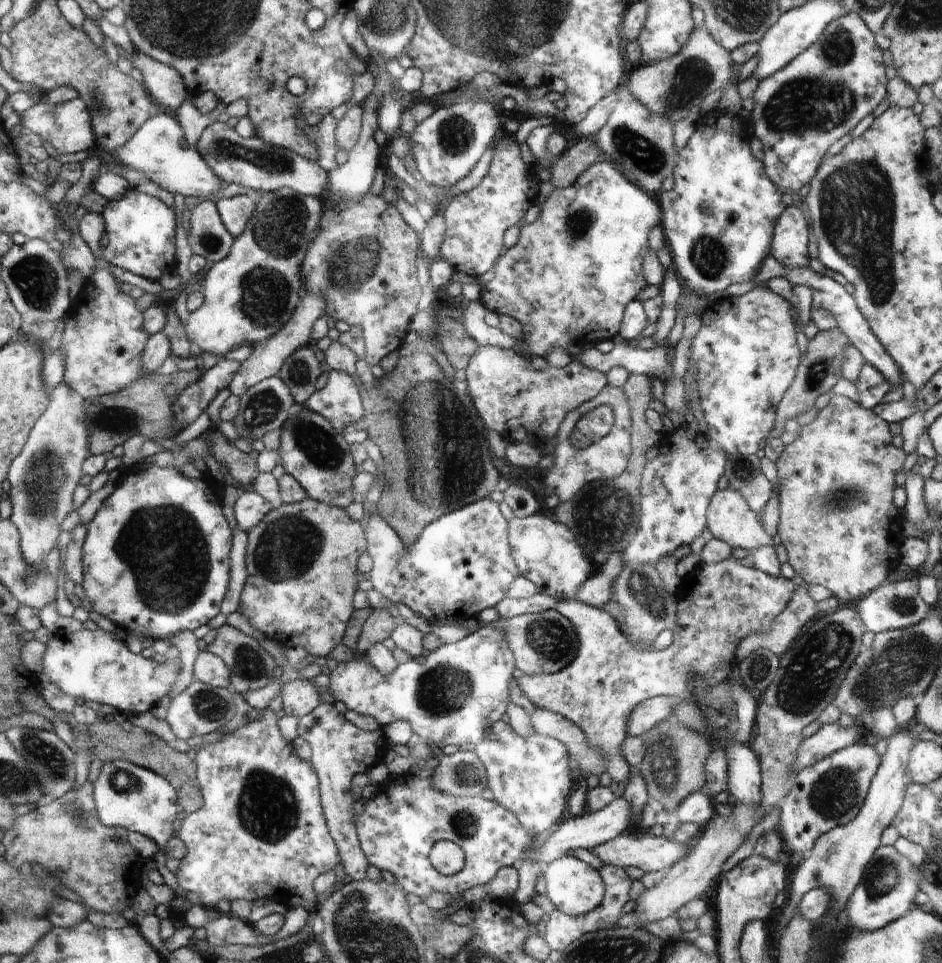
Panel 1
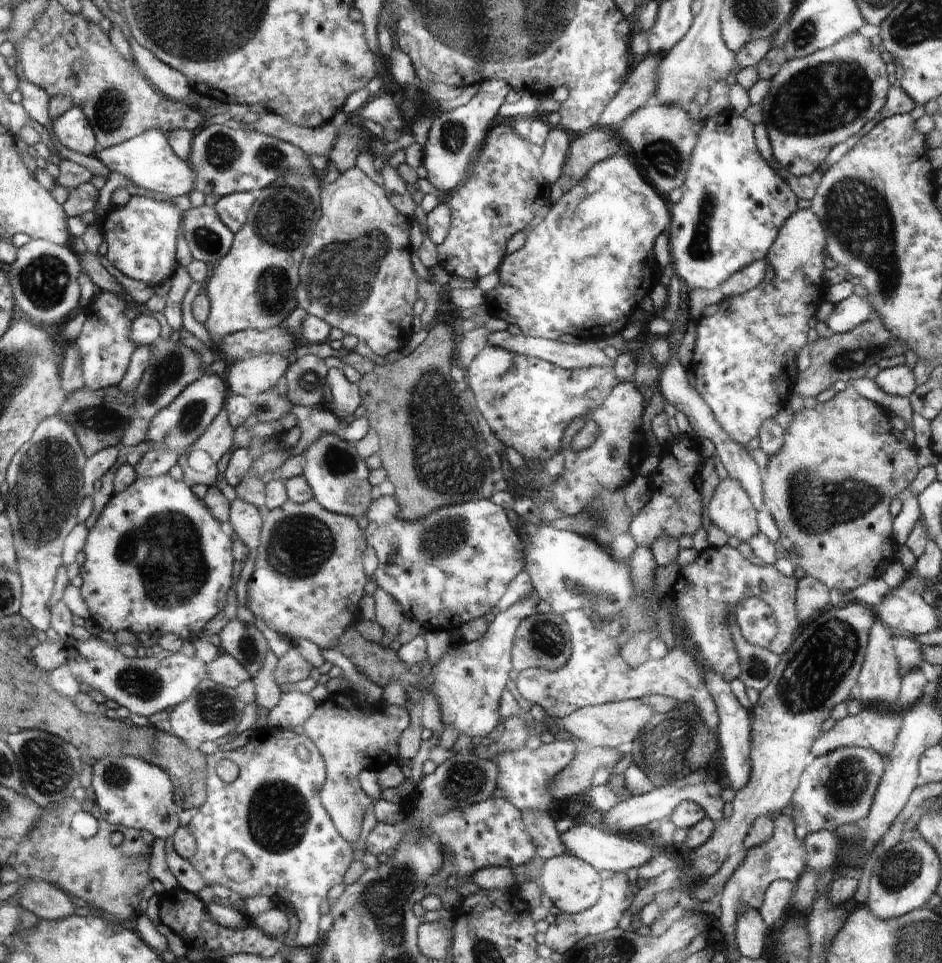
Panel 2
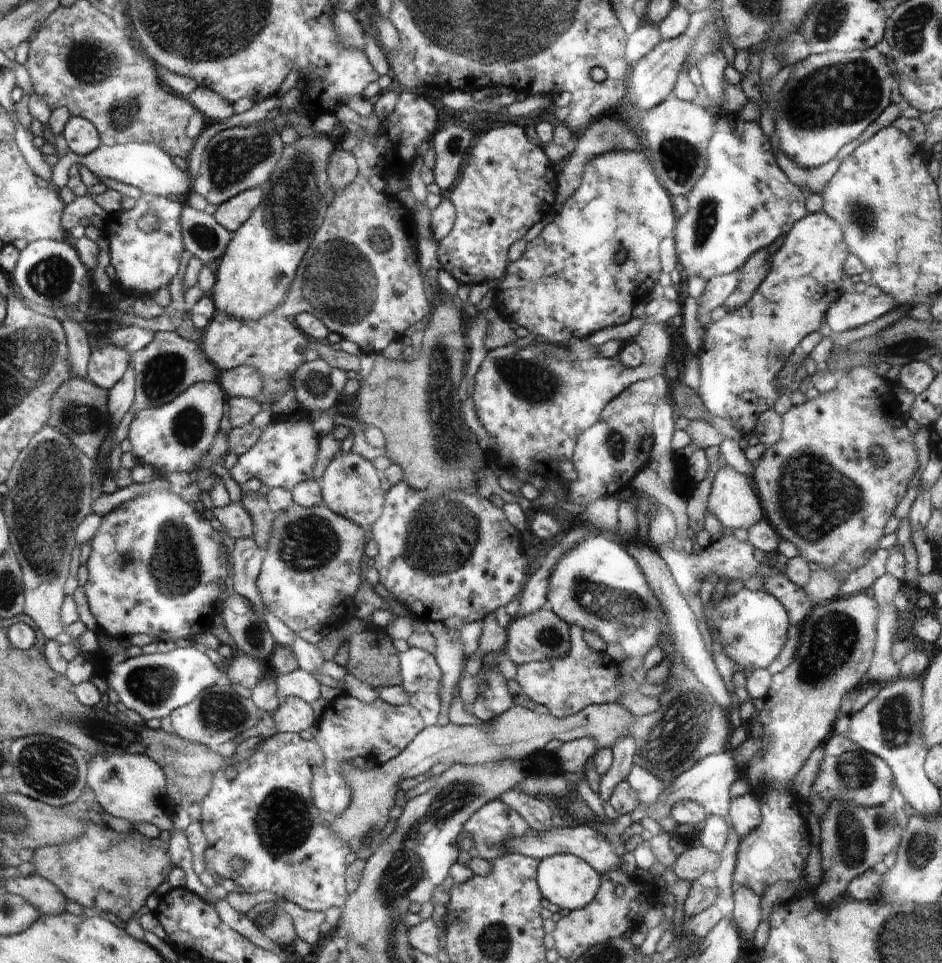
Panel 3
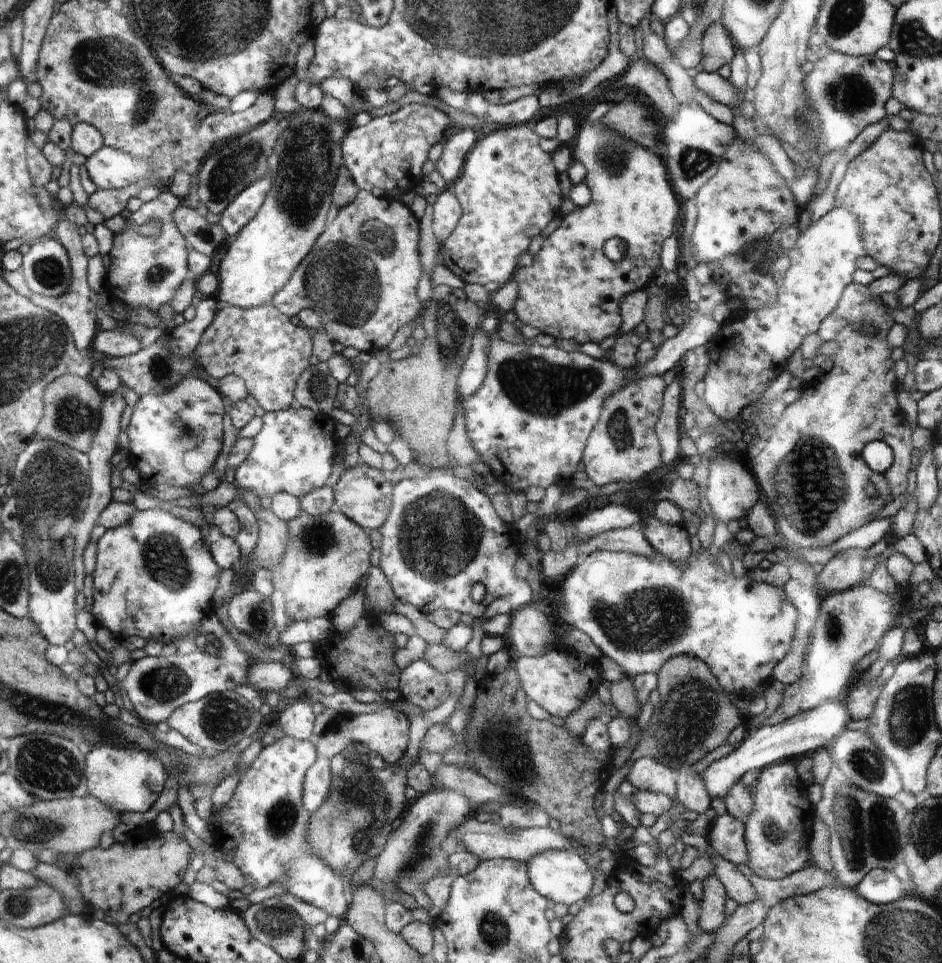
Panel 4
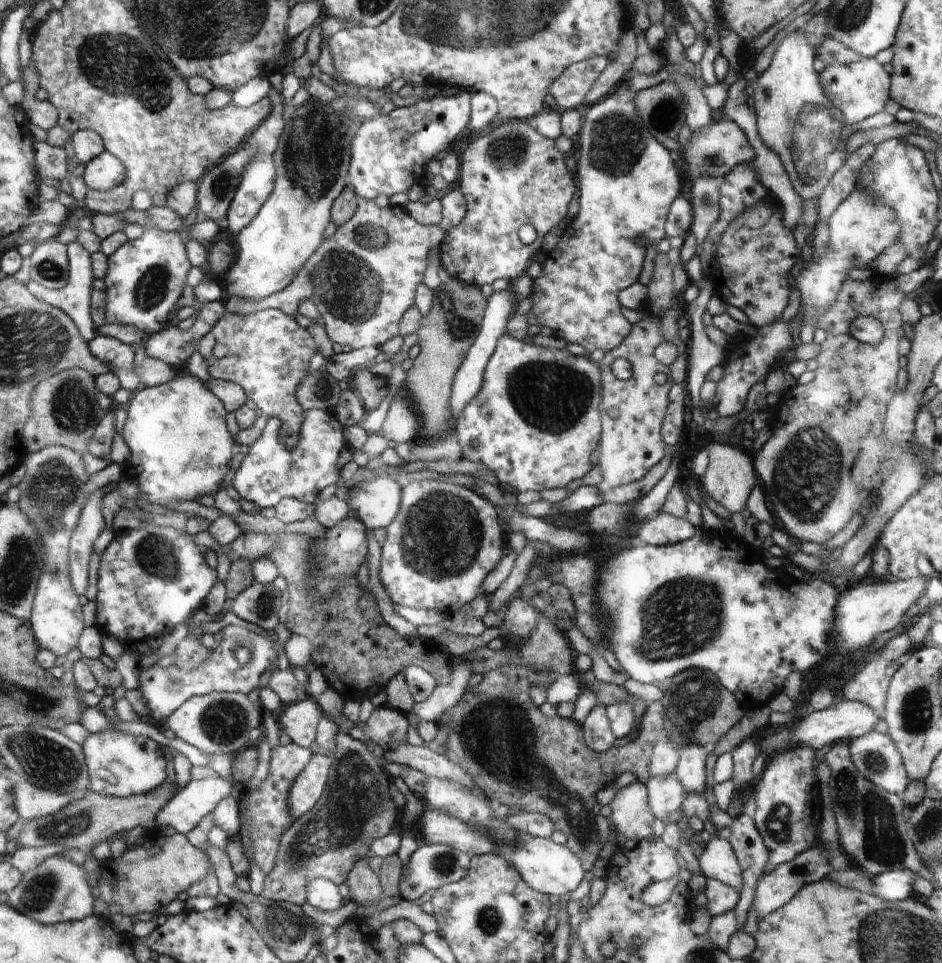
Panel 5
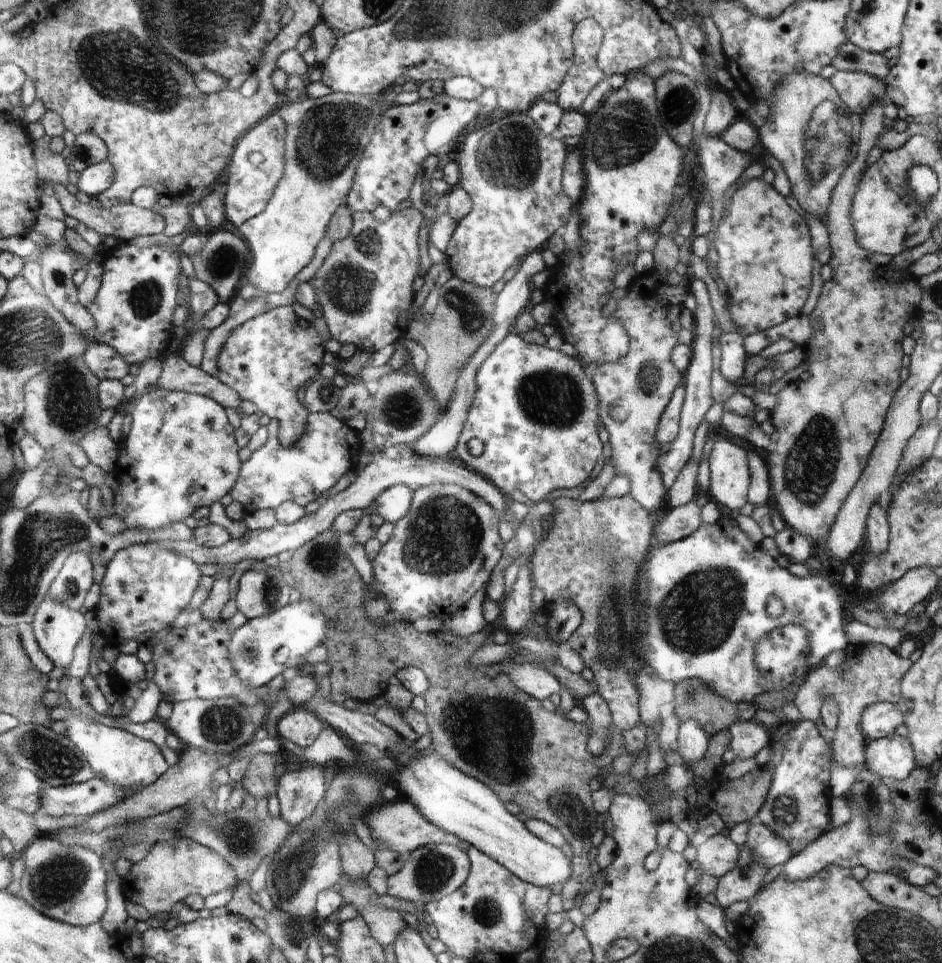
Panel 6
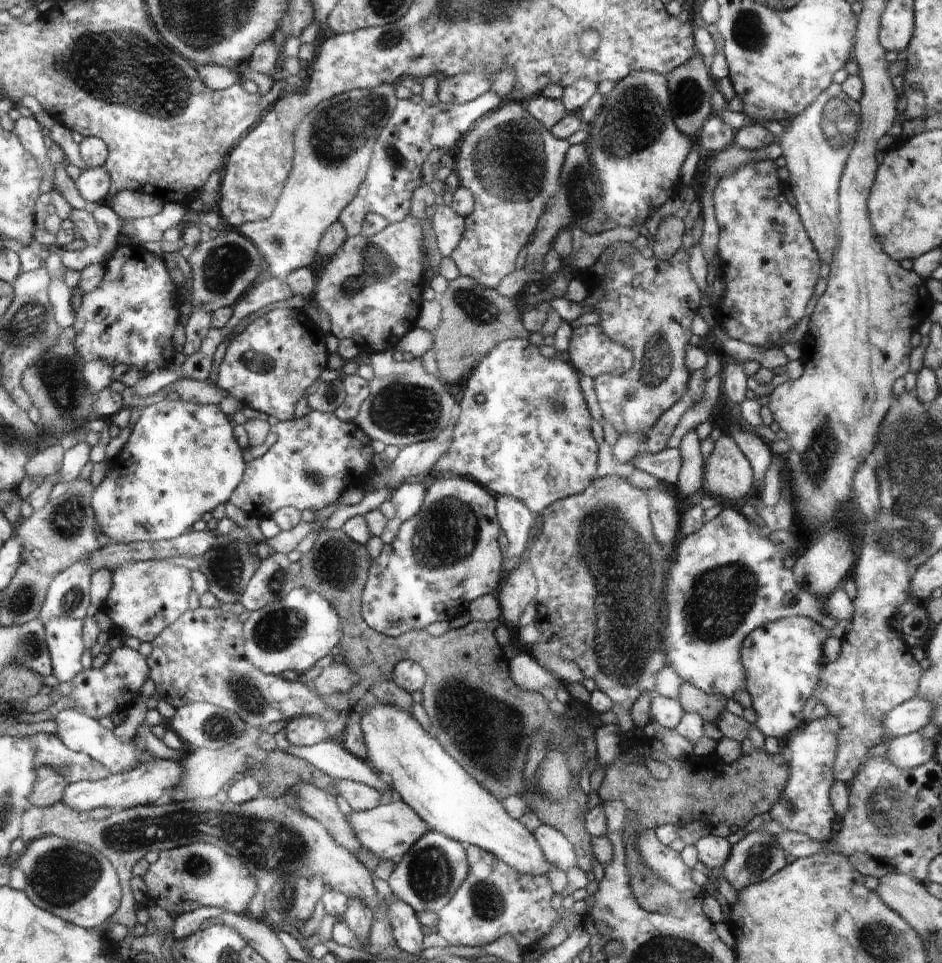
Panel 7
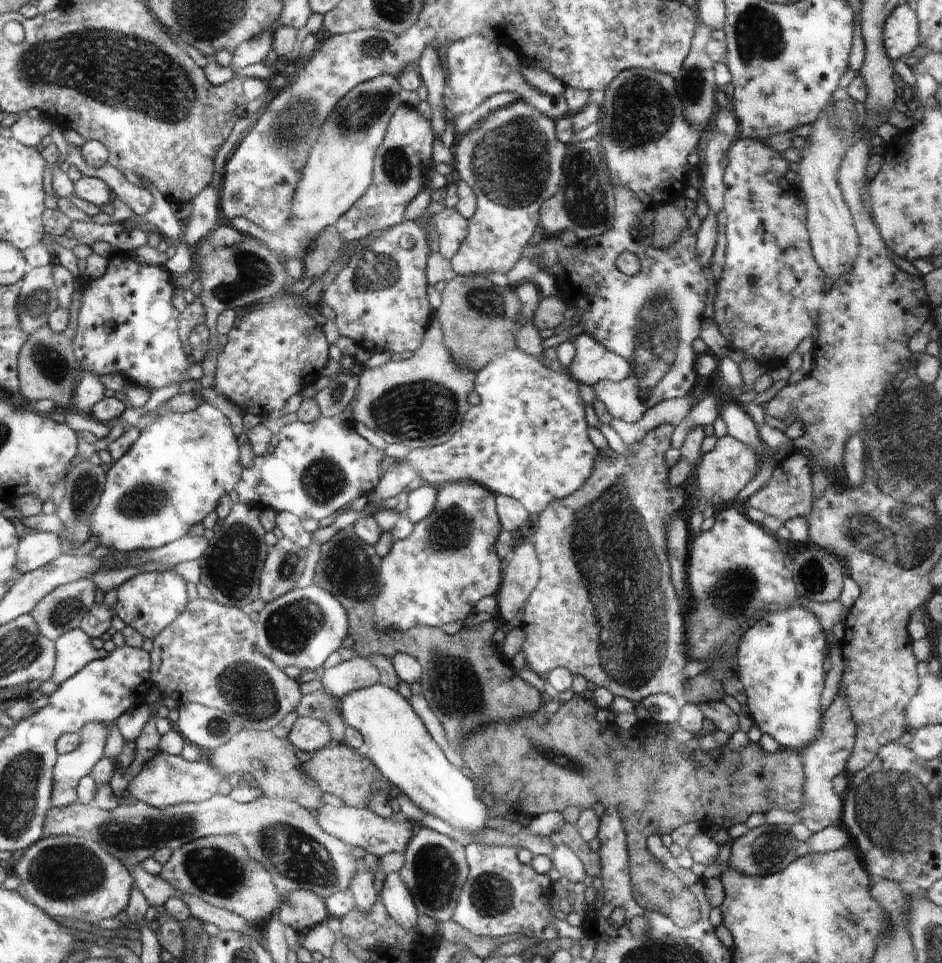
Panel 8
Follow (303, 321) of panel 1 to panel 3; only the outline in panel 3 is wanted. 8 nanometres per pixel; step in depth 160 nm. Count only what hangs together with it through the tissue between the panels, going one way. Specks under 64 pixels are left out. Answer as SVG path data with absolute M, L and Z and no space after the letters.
M240 365L218 373L220 386L229 397L246 397L253 399L263 390L263 379L260 373L248 365Z

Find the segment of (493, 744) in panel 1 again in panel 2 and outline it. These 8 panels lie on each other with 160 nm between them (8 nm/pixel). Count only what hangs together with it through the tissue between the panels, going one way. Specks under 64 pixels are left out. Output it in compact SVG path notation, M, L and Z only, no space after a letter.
M558 739L552 743L542 744L535 751L526 745L513 751L506 751L492 759L499 770L498 786L504 792L504 798L523 811L552 811L553 798L548 794L547 784L558 778L562 769L572 764L575 746L572 741Z

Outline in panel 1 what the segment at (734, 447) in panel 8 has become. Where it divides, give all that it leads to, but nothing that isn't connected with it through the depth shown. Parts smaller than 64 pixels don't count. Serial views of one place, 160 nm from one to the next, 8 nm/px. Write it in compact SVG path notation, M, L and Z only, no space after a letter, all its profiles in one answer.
M736 489L716 490L707 515L708 530L712 532L712 536L727 542L732 548L746 548L749 552L752 552L759 546L777 543L777 540L772 539L770 535L764 532L755 511L751 509L747 499Z

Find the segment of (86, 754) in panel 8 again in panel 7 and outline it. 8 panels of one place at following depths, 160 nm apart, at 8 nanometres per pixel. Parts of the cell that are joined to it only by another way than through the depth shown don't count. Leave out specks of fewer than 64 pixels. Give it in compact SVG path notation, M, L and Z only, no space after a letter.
M40 765L33 801L38 807L52 806L61 800L66 785L67 780L54 767Z

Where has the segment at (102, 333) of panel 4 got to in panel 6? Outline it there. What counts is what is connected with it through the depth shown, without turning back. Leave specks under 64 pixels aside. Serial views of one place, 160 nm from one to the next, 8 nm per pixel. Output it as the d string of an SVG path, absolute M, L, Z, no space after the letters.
M88 345L82 358L91 369L91 373L101 381L106 379L120 381L129 375L129 364L111 346Z

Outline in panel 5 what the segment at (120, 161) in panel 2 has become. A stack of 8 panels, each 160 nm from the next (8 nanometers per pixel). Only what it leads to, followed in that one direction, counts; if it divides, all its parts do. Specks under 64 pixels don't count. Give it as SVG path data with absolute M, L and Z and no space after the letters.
M104 150L82 169L81 179L92 191L107 191L123 184L123 162Z

